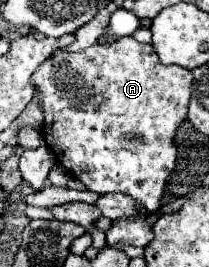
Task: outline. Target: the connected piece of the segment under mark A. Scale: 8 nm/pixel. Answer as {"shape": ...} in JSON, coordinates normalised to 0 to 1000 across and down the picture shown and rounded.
{"shape":[[[584,139],[545,161],[459,161],[373,199],[278,184],[172,258],[153,318],[211,423],[201,506],[230,551],[268,573],[278,610],[383,670],[411,708],[459,723],[612,723],[679,783],[679,805],[612,813],[612,828],[593,828],[593,813],[545,828],[507,865],[507,910],[526,925],[584,910],[689,933],[737,888],[708,828],[775,775],[785,693],[842,618],[852,558],[833,498],[900,431],[919,266],[852,243],[775,243],[727,169],[660,161],[641,139]]]}

